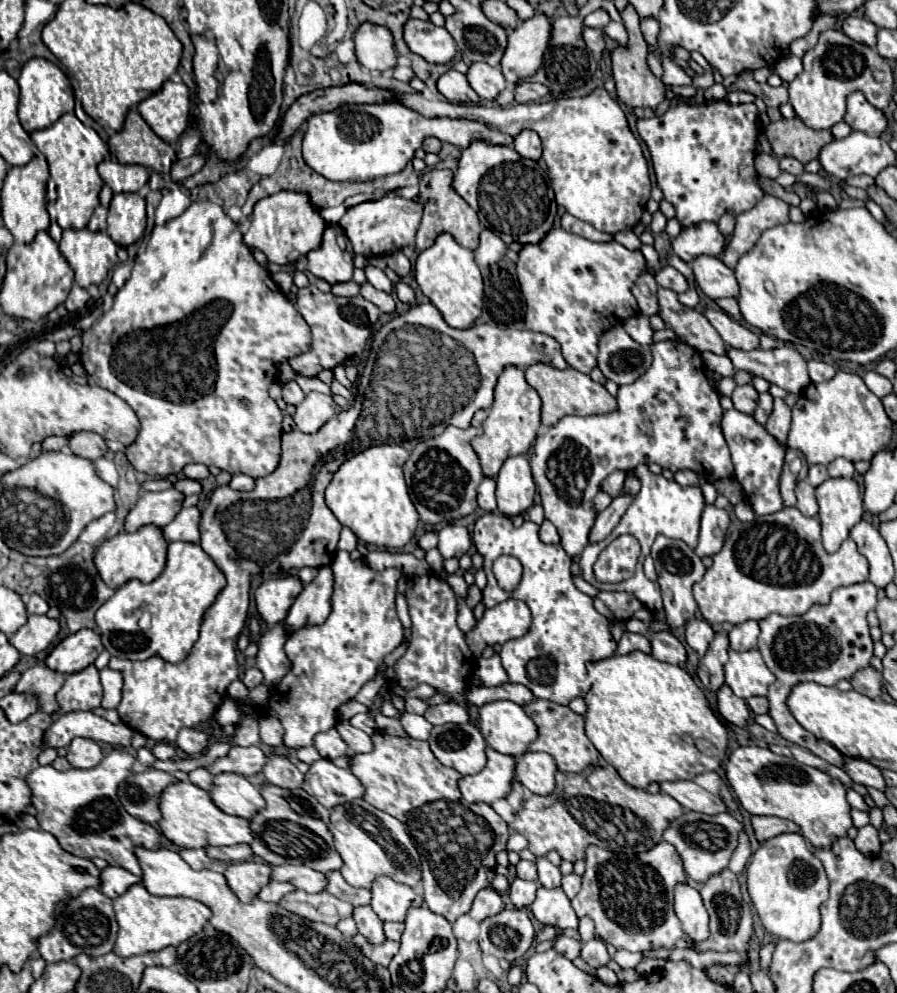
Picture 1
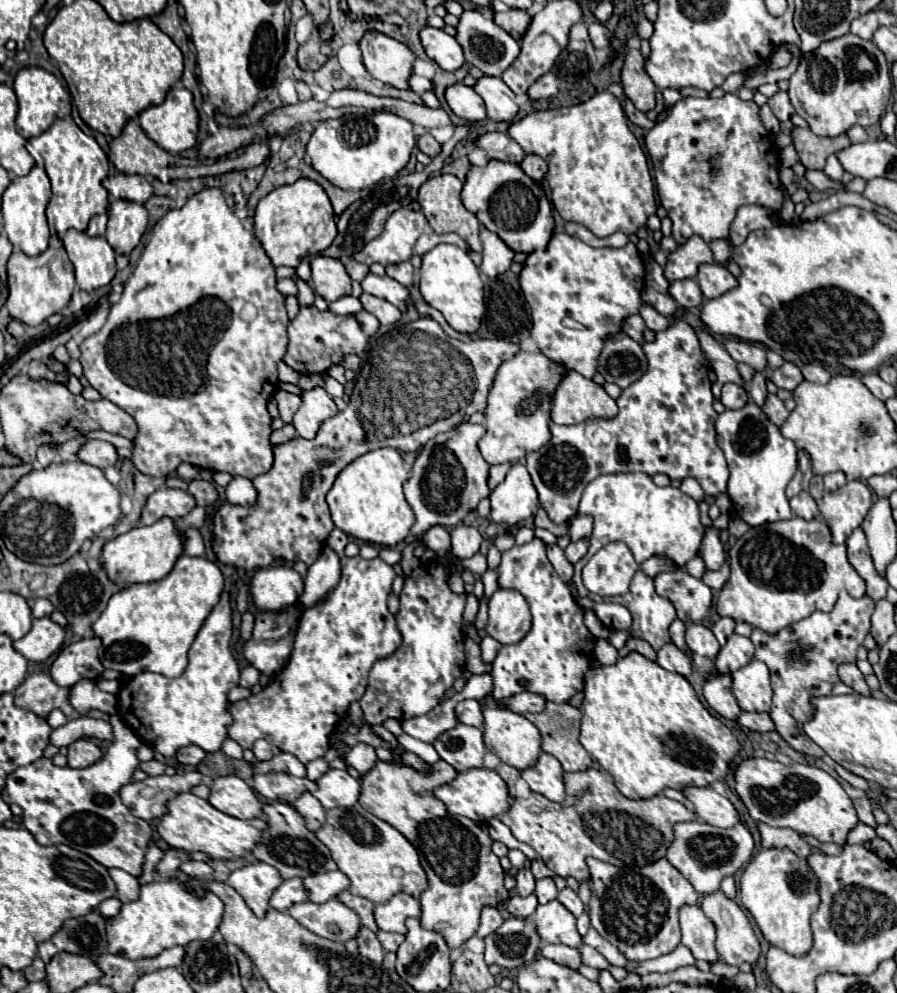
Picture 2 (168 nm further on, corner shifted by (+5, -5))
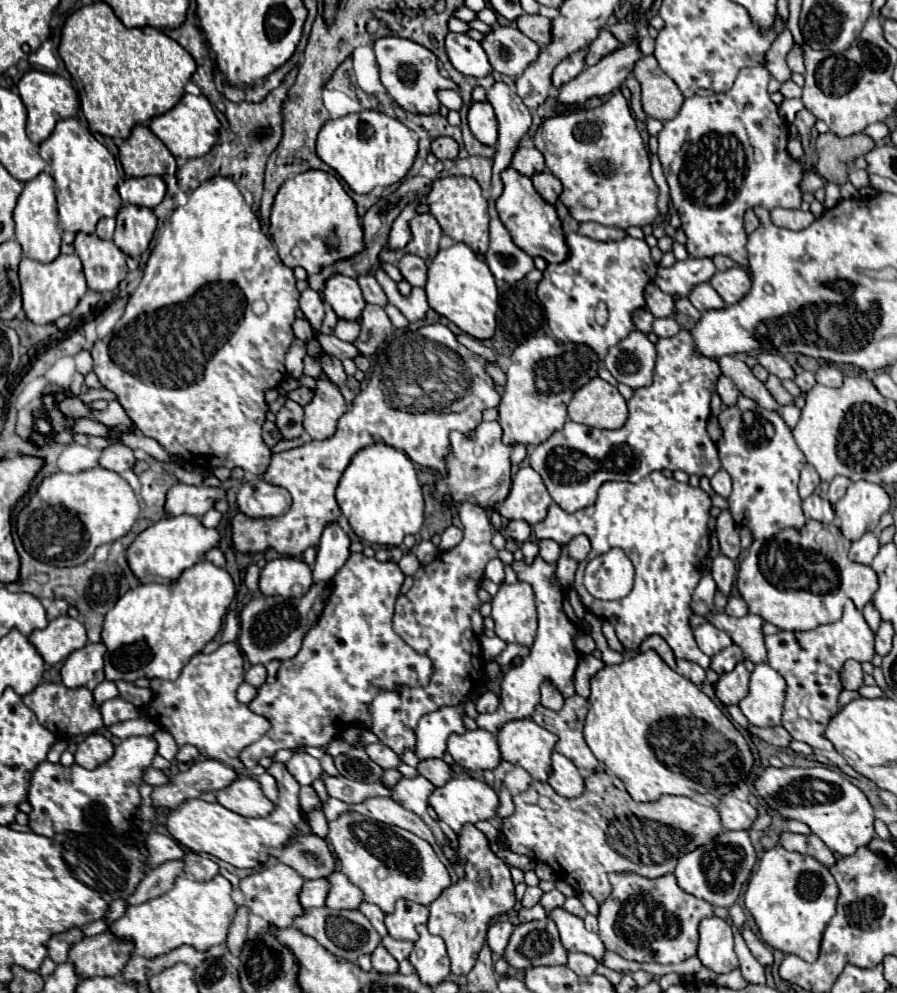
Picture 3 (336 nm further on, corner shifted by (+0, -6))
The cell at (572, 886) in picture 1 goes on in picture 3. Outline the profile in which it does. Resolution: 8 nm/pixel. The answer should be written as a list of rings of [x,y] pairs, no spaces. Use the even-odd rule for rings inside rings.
[[[577,896],[567,898],[567,900],[565,900],[565,904],[563,904],[563,908],[565,908],[567,912],[571,912],[571,914],[579,916],[579,918],[585,918],[585,916],[587,916],[587,910],[585,910],[585,906],[581,904],[581,900],[579,900]]]

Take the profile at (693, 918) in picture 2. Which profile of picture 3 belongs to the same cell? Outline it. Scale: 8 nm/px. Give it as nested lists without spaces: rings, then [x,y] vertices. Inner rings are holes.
[[[711,916],[699,924],[699,946],[697,958],[703,966],[717,974],[731,972],[739,966],[737,954],[733,950],[733,932],[723,918]]]

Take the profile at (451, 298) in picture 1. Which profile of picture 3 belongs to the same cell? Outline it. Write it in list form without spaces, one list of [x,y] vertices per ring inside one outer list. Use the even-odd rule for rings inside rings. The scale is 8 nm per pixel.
[[[453,244],[449,248],[441,248],[437,256],[429,262],[429,278],[427,278],[427,300],[429,306],[457,324],[463,332],[485,340],[495,332],[495,312],[497,312],[497,286],[487,264],[477,258],[477,254],[465,244]]]

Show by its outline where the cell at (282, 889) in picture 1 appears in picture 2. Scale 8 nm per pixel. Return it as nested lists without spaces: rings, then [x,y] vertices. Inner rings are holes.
[[[294,877],[294,879],[288,879],[284,881],[272,895],[270,899],[270,905],[278,911],[286,911],[290,909],[290,905],[296,905],[296,903],[304,903],[308,901],[308,893],[304,889],[304,883],[300,877]]]

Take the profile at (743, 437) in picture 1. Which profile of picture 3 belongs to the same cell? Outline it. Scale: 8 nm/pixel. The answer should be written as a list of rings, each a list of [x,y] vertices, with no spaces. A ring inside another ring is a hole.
[[[739,396],[735,406],[719,414],[723,438],[719,442],[719,458],[733,480],[729,510],[739,526],[747,526],[753,538],[771,538],[783,528],[801,528],[807,518],[801,510],[797,494],[799,472],[805,466],[805,456],[793,440],[789,426],[779,412],[765,410],[745,396]]]

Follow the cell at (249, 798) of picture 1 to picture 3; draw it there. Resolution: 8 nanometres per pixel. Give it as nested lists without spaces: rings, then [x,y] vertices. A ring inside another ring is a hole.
[[[235,778],[227,788],[217,792],[217,802],[247,818],[267,816],[275,808],[275,804],[263,794],[259,782],[253,778]]]

